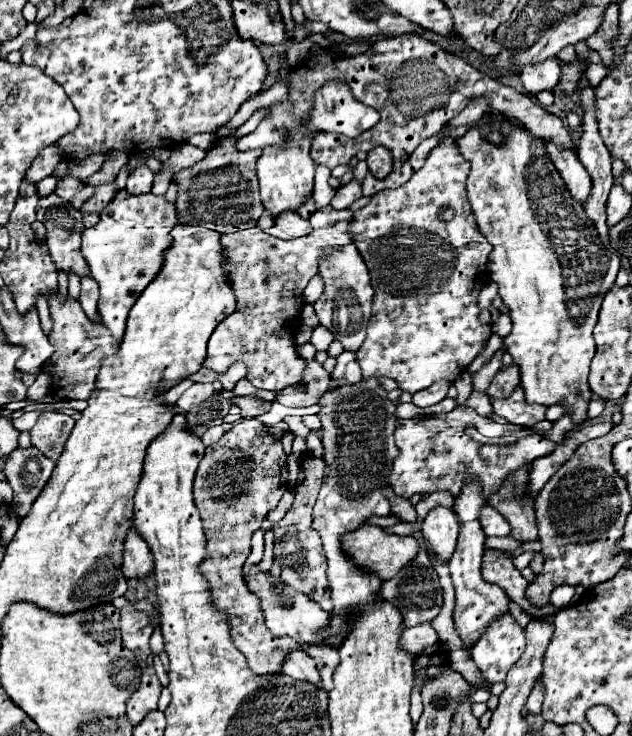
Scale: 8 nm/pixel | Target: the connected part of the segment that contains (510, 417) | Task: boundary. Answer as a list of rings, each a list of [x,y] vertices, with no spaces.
[[[517,388],[513,392],[513,396],[509,396],[509,398],[491,400],[491,402],[493,402],[493,412],[497,416],[503,416],[507,422],[527,426],[527,428],[541,422],[545,418],[545,412],[547,412],[545,406],[527,404],[525,396],[523,396],[523,388]]]

